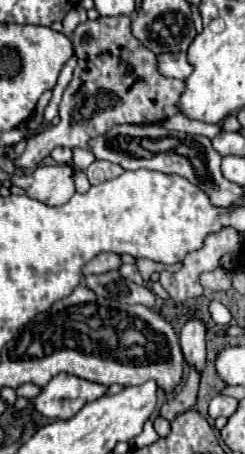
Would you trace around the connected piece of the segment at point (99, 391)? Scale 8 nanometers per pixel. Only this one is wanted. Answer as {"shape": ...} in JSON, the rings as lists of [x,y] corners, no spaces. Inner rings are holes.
{"shape":[[[57,374],[35,398],[35,410],[47,418],[73,418],[81,406],[105,396],[107,386],[95,384],[73,374]]]}

